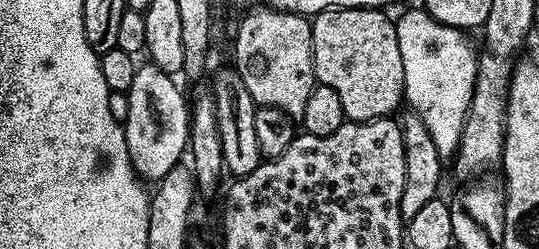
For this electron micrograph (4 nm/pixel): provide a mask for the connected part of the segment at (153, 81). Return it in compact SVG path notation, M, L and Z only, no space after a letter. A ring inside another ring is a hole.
M149 62L143 63L136 78L132 78L127 98L127 120L124 123L128 158L135 172L146 182L162 180L168 170L179 164L188 148L191 109L174 80L177 79L171 73Z

